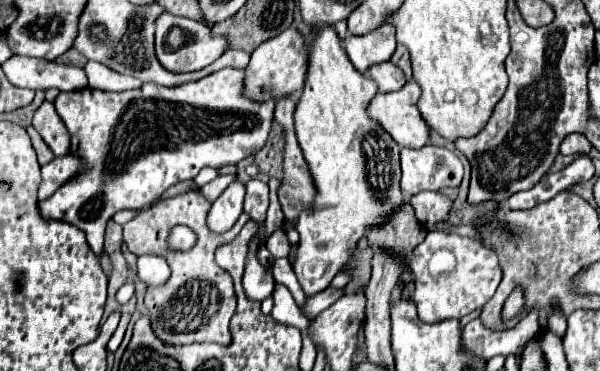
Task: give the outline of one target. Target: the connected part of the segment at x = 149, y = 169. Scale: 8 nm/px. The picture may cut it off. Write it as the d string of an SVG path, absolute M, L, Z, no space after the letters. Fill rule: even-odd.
M223 68L197 82L171 88L147 82L137 90L125 92L101 92L91 88L81 92L61 92L54 106L71 134L73 154L89 160L91 170L85 172L85 176L77 176L77 180L69 180L69 184L61 186L53 196L39 202L39 214L43 220L61 220L83 230L87 244L101 256L105 226L115 212L139 210L159 198L169 186L181 180L193 180L205 166L221 168L225 164L237 164L259 152L271 132L275 100L259 104L247 98L245 70Z

